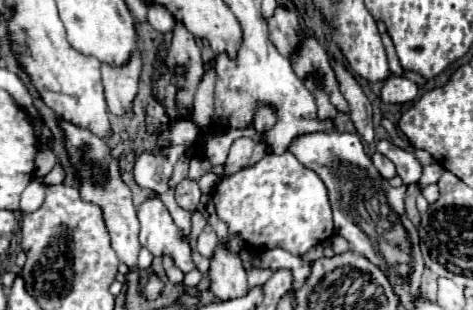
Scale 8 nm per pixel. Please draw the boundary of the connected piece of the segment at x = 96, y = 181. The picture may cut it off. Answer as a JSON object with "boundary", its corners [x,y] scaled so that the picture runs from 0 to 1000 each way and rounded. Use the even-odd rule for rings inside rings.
{"boundary":[[[121,381],[121,400],[137,432],[137,490],[146,503],[150,535],[159,542],[171,639],[180,639],[180,652],[197,652],[197,658],[214,665],[218,710],[222,710],[226,748],[235,761],[235,794],[247,813],[247,832],[268,858],[285,858],[290,832],[294,832],[294,806],[298,806],[298,787],[290,774],[294,716],[290,716],[285,665],[277,645],[277,613],[256,574],[252,523],[235,503],[226,458],[218,445],[205,445],[192,419],[171,413],[133,381]]]}

